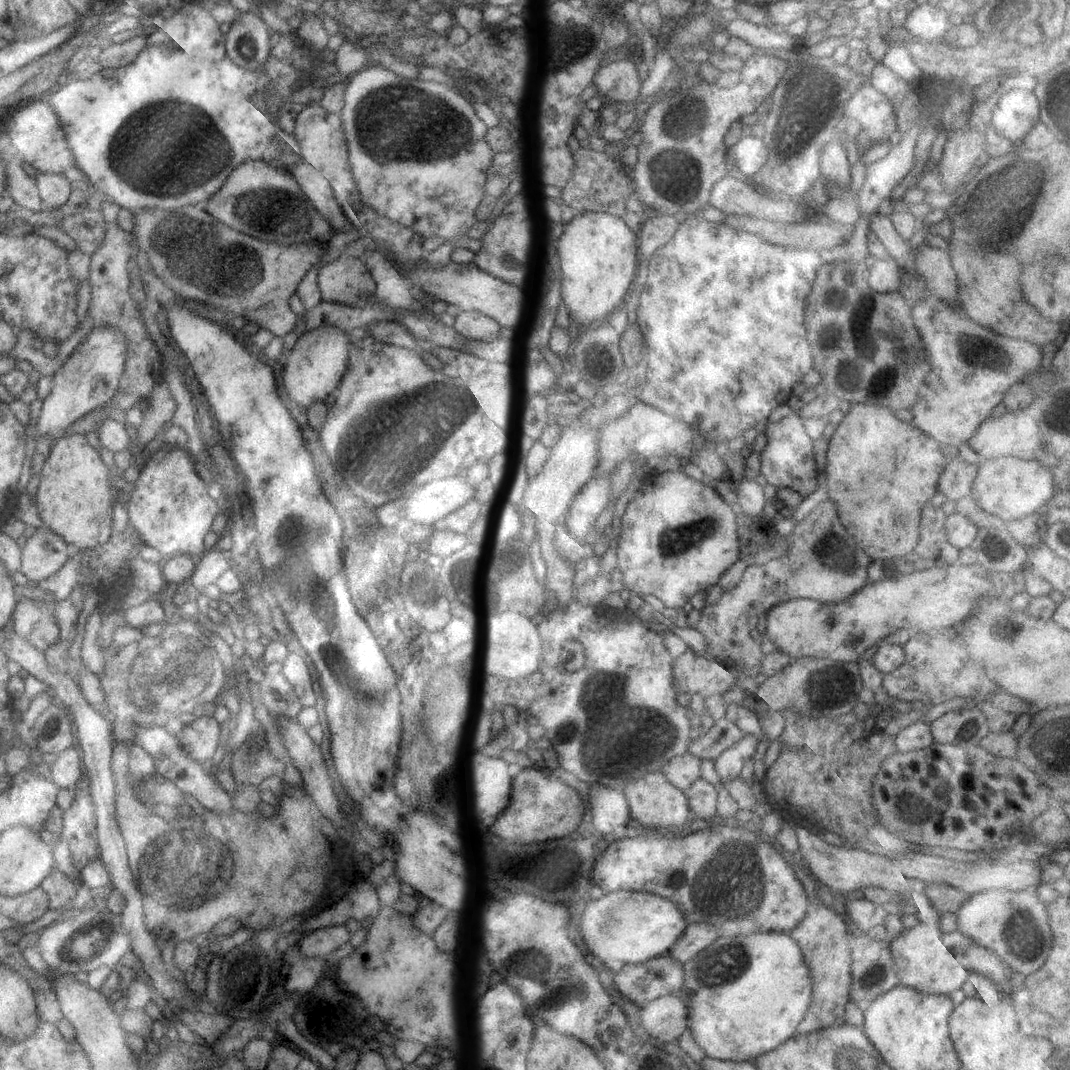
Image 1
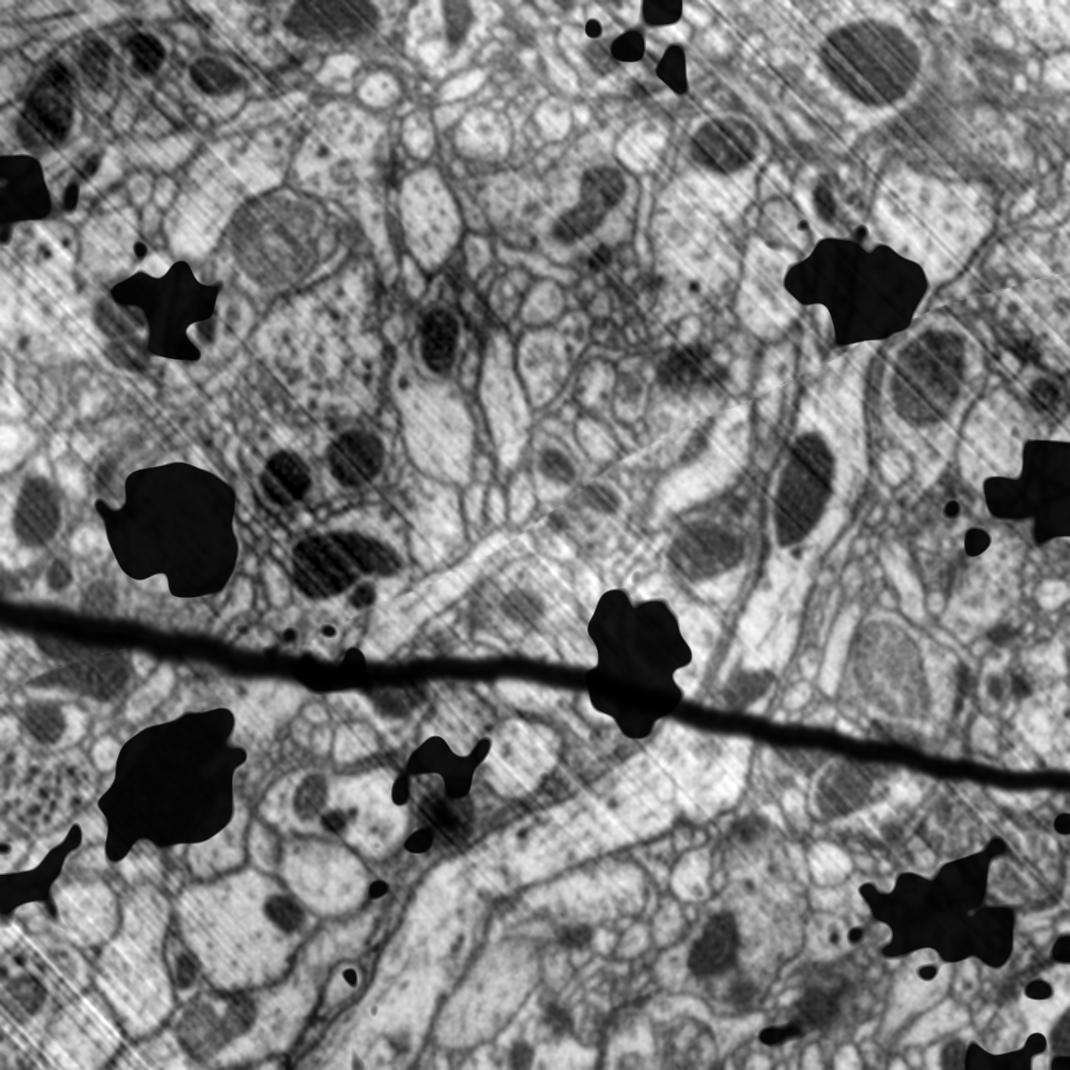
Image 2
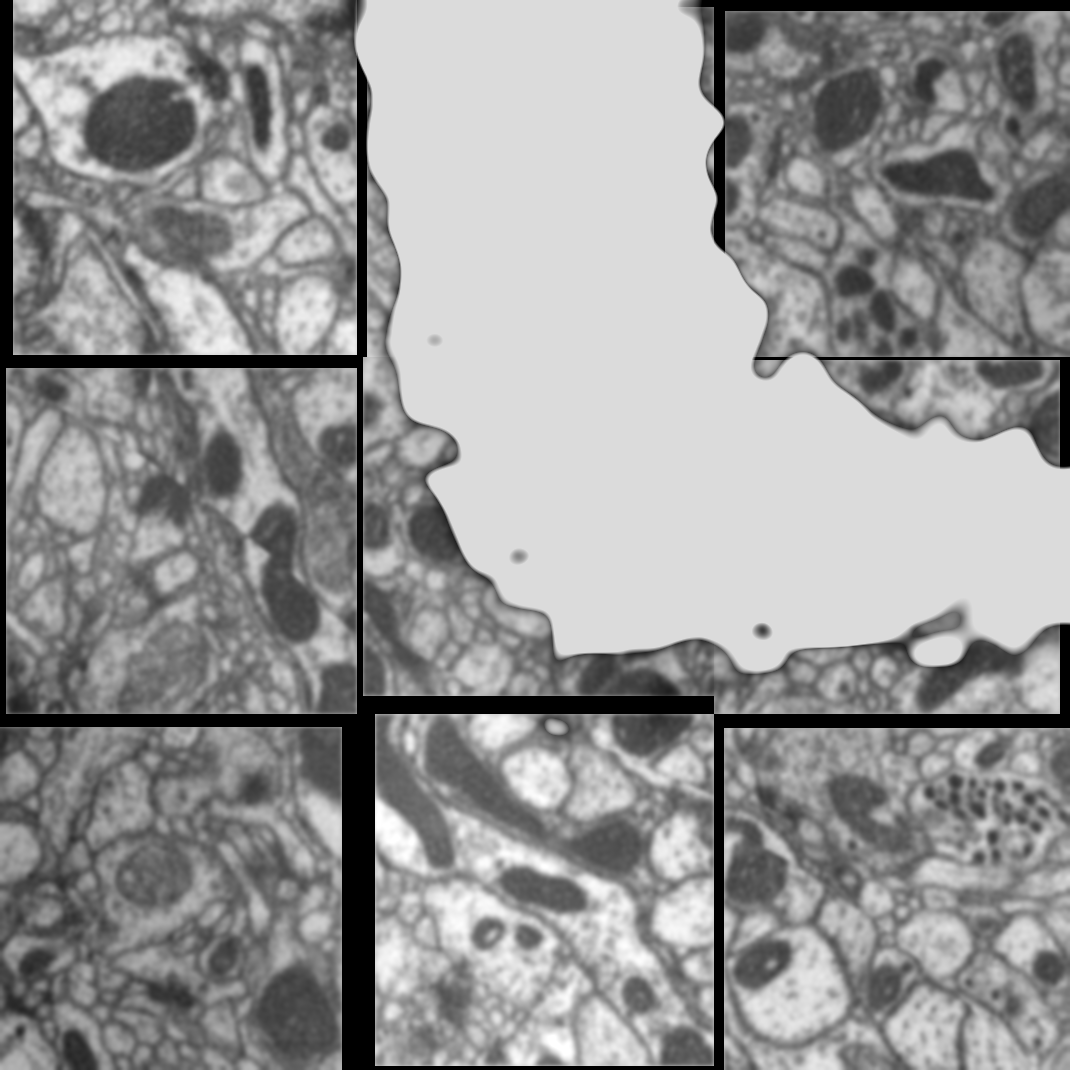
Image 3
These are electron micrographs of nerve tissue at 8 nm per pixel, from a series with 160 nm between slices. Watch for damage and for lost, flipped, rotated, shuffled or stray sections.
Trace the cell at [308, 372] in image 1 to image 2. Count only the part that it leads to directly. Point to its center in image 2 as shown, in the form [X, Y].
[770, 297]

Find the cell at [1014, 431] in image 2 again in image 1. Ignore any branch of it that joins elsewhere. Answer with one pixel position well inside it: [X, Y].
[75, 499]

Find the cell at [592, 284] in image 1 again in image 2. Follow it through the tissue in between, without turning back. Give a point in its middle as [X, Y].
[432, 227]

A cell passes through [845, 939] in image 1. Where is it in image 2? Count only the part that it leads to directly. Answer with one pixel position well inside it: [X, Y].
[218, 842]

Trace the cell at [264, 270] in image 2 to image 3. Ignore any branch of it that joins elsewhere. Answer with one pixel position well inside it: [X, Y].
[786, 216]

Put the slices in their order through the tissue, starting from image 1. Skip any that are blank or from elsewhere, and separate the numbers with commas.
1, 3, 2

